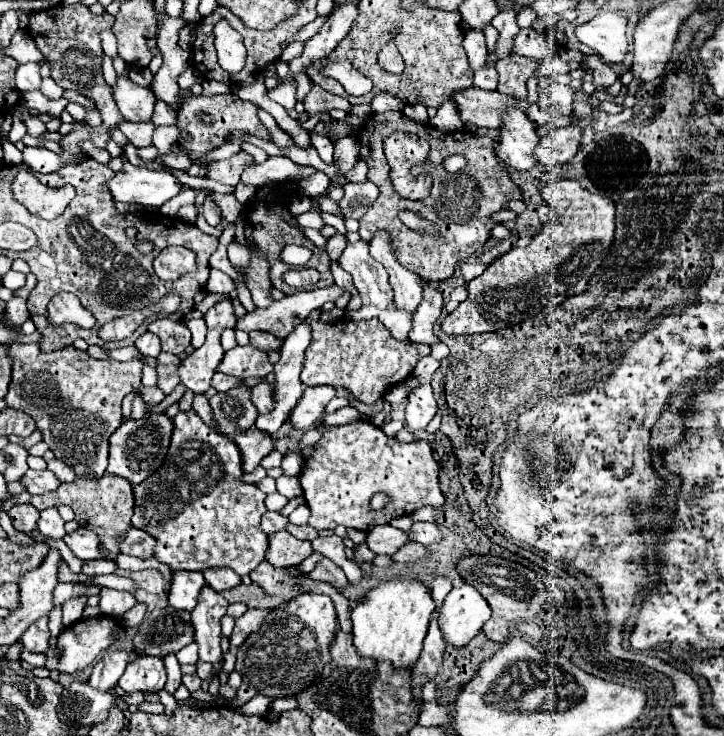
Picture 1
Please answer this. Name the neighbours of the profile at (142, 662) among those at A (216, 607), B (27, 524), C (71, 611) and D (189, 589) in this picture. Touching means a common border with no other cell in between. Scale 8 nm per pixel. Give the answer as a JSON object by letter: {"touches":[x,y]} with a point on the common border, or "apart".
{"A":"apart","B":"apart","C":"apart","D":"apart"}

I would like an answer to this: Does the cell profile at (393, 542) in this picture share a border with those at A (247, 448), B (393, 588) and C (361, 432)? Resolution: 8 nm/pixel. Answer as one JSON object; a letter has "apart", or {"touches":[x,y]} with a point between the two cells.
{"A":"apart","B":"apart","C":{"touches":[377,526]}}

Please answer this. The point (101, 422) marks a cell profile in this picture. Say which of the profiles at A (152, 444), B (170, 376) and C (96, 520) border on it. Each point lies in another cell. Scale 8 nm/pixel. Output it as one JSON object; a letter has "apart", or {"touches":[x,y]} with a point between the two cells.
{"A":{"touches":[109,445]},"B":{"touches":[160,389]},"C":{"touches":[90,477]}}

